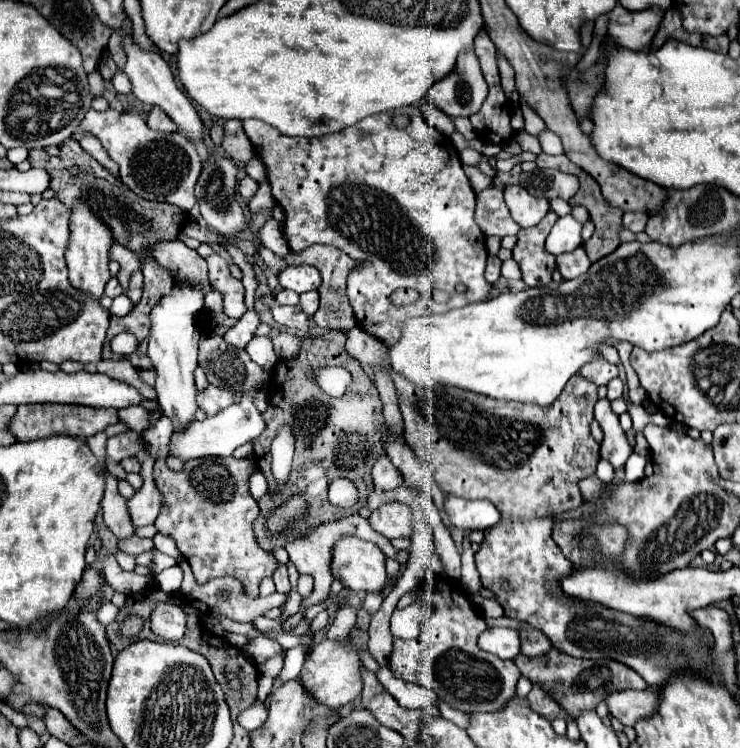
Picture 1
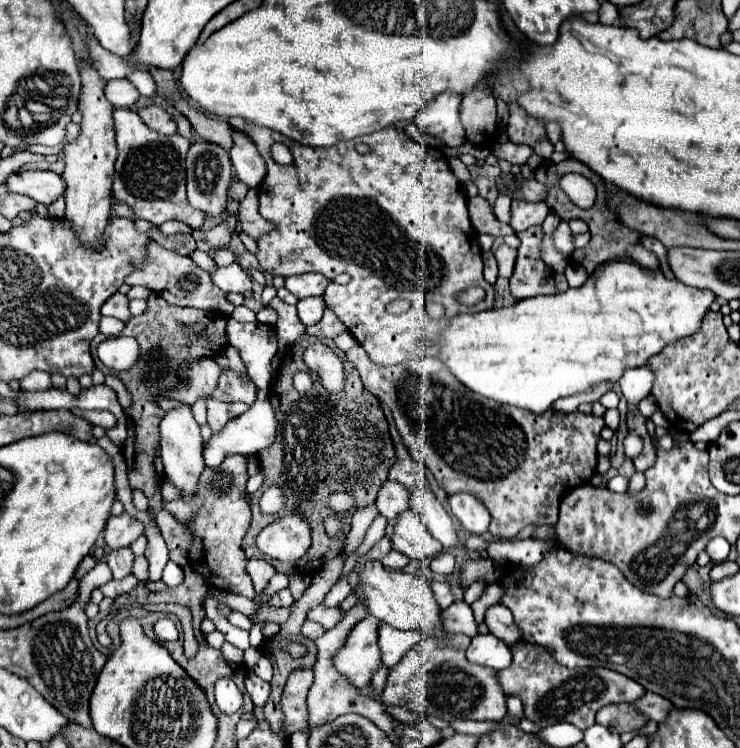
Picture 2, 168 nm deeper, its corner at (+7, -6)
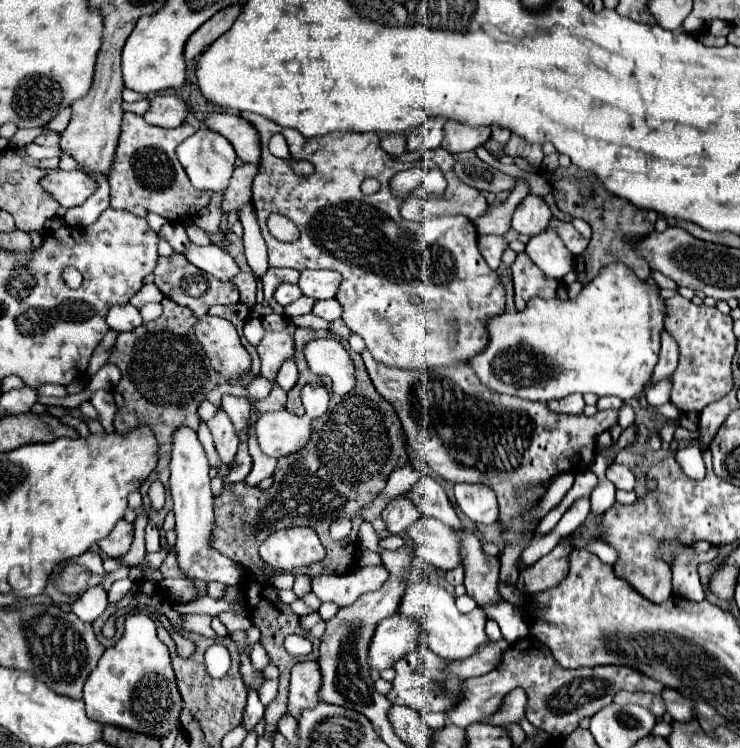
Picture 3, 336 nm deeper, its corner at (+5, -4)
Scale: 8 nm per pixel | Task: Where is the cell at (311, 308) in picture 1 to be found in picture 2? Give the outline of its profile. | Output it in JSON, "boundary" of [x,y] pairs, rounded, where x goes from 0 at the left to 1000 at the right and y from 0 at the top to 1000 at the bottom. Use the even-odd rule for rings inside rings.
{"boundary":[[[420,397],[420,400],[407,400],[401,405],[401,416],[404,416],[404,426],[409,434],[426,434],[434,429],[436,424],[436,413],[439,413],[439,402],[436,397]]]}

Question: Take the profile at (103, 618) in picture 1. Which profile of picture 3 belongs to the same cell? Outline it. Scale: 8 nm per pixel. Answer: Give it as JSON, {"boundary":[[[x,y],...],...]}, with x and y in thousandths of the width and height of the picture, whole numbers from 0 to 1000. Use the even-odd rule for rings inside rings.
{"boundary":[[[131,782],[131,785],[120,785],[109,801],[99,803],[96,806],[96,817],[112,828],[112,830],[120,830],[126,833],[145,811],[145,793]]]}

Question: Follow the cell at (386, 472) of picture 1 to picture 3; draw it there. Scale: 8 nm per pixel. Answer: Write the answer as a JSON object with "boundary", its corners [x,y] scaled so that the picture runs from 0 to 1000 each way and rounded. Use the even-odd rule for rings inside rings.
{"boundary":[[[536,664],[531,667],[520,683],[518,683],[518,697],[526,707],[526,713],[539,715],[542,710],[547,710],[558,697],[566,694],[566,680],[558,675],[558,670],[553,670],[550,664]]]}

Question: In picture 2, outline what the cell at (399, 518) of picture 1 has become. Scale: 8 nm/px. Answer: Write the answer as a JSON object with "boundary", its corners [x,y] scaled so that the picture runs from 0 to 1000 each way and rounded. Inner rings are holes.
{"boundary":[[[555,680],[523,702],[523,718],[528,721],[531,734],[542,737],[553,747],[574,750],[599,737],[596,726],[577,710],[572,691]]]}

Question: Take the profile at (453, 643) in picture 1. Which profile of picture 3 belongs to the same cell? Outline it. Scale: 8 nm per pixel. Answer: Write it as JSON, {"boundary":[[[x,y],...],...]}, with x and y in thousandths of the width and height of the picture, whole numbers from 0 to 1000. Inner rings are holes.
{"boundary":[[[564,862],[555,873],[542,878],[534,886],[534,897],[536,897],[536,902],[531,908],[531,918],[523,926],[523,934],[531,943],[555,945],[566,956],[572,956],[577,951],[607,953],[607,948],[618,945],[618,940],[626,934],[626,913],[628,910],[618,902],[609,902],[604,897],[604,884],[591,878],[577,862]]]}

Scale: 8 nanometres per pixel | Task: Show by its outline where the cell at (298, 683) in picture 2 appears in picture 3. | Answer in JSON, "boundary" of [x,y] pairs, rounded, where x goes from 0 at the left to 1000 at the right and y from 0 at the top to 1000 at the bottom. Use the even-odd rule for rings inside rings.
{"boundary":[[[426,884],[399,886],[391,913],[391,953],[401,961],[412,948],[423,948],[431,940],[428,924],[434,918],[434,900]]]}

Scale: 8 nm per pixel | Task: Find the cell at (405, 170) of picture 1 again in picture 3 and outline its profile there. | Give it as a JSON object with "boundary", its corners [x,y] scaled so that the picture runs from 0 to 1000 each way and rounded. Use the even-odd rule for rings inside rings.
{"boundary":[[[328,148],[326,156],[336,164],[345,167],[350,183],[353,183],[353,218],[350,218],[350,231],[345,234],[345,242],[342,242],[342,274],[345,274],[345,282],[347,282],[347,293],[350,293],[350,303],[353,303],[353,311],[355,311],[355,320],[361,325],[361,338],[364,338],[364,357],[393,357],[393,360],[401,360],[401,362],[409,362],[409,360],[450,360],[461,368],[461,381],[458,381],[458,389],[455,389],[455,402],[461,405],[464,410],[464,421],[461,426],[466,429],[466,434],[482,445],[485,451],[491,451],[491,456],[496,459],[496,469],[504,475],[507,483],[515,483],[520,488],[528,488],[528,491],[561,491],[561,493],[582,493],[582,491],[599,491],[599,488],[612,488],[612,485],[634,485],[645,472],[650,472],[658,461],[658,443],[655,443],[655,426],[666,424],[666,421],[677,421],[682,416],[682,389],[680,389],[680,381],[672,370],[672,365],[666,360],[661,360],[661,354],[655,352],[655,346],[650,344],[647,333],[645,333],[645,306],[642,301],[631,293],[631,290],[623,290],[623,287],[596,287],[596,290],[582,290],[582,293],[574,293],[574,295],[550,295],[542,290],[539,279],[542,279],[542,271],[545,266],[536,266],[528,261],[526,255],[526,242],[534,231],[539,229],[547,229],[547,226],[555,226],[561,221],[572,223],[577,229],[574,234],[574,242],[558,255],[561,263],[582,263],[582,261],[591,261],[596,263],[604,253],[604,242],[599,237],[599,229],[591,223],[591,218],[585,215],[566,215],[566,218],[542,218],[542,215],[534,215],[531,207],[526,207],[523,202],[515,199],[512,194],[512,183],[509,178],[464,178],[464,180],[439,180],[439,183],[423,183],[423,186],[412,186],[407,178],[401,178],[399,172],[382,172],[377,167],[372,167],[369,162],[358,159],[355,154],[345,154],[345,151],[336,151],[336,148]],[[369,178],[382,178],[385,186],[388,186],[388,194],[391,194],[391,205],[396,213],[412,213],[412,215],[420,215],[423,223],[426,223],[426,231],[418,234],[418,237],[404,237],[393,229],[391,223],[391,215],[385,213],[374,213],[364,205],[361,199],[361,191],[366,186]],[[493,237],[507,237],[512,245],[515,245],[515,253],[504,261],[491,261],[488,258],[488,242]],[[366,285],[377,285],[377,287],[385,287],[388,293],[393,293],[404,309],[407,309],[407,317],[399,322],[399,325],[380,325],[377,320],[372,320],[364,306],[361,306],[361,290]]]}

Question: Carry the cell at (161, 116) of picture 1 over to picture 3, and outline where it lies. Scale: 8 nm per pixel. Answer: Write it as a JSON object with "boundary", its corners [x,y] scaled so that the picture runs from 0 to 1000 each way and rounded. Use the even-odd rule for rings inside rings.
{"boundary":[[[212,127],[204,132],[201,148],[193,154],[201,167],[209,170],[242,170],[253,156],[253,140],[245,130],[234,127]]]}

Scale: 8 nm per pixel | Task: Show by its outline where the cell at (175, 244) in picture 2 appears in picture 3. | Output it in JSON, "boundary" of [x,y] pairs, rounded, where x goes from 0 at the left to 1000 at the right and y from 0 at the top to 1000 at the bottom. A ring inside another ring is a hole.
{"boundary":[[[250,299],[250,302],[254,302],[251,303],[251,310],[258,325],[264,325],[264,328],[282,328],[285,325],[282,314],[274,306],[269,306],[266,301]]]}

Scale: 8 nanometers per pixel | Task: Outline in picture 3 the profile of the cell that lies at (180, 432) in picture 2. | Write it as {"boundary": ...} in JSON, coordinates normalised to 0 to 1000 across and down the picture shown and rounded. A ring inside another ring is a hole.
{"boundary":[[[245,568],[234,579],[234,598],[231,598],[231,638],[228,638],[228,656],[234,664],[234,683],[236,683],[236,710],[239,710],[239,750],[250,771],[255,774],[274,774],[274,777],[296,777],[304,782],[323,782],[328,774],[331,761],[312,750],[309,745],[299,742],[288,731],[282,731],[282,715],[288,705],[288,659],[285,659],[285,638],[282,638],[282,614],[274,595],[266,587],[266,576]]]}

